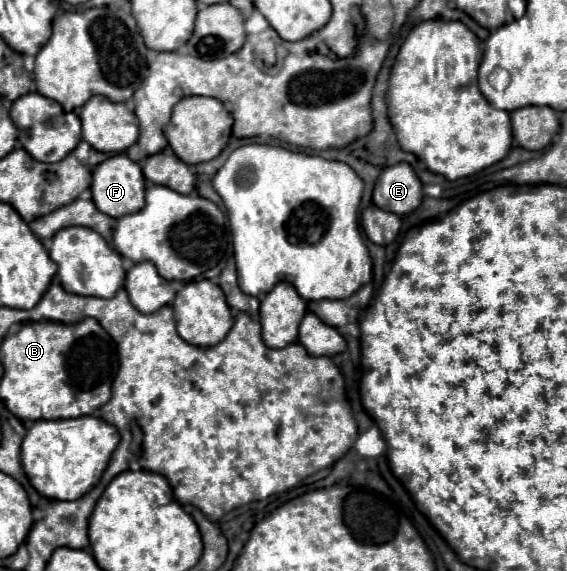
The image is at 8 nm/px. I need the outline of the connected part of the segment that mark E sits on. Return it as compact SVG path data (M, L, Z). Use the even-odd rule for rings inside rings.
M402 162L396 166L388 166L376 180L372 202L394 214L408 214L420 206L422 200L422 184L410 164Z

